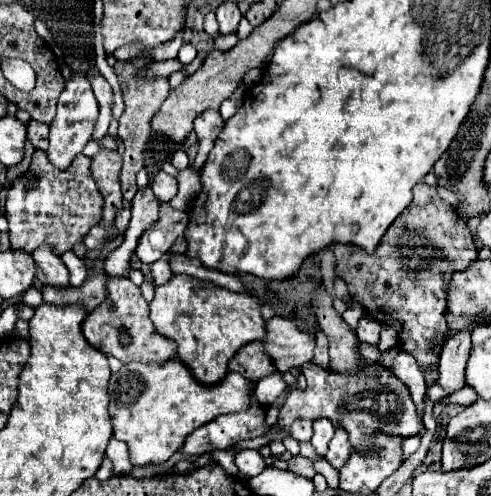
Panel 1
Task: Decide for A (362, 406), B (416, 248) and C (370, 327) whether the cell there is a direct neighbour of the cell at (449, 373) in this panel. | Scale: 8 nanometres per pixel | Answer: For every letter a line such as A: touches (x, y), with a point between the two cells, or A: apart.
A: apart
B: touches (439, 353)
C: apart

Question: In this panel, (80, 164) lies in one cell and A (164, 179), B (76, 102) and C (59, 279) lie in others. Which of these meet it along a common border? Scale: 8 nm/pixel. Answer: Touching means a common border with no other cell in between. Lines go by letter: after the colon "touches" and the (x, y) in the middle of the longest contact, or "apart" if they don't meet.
A: apart
B: touches (59, 167)
C: touches (51, 246)

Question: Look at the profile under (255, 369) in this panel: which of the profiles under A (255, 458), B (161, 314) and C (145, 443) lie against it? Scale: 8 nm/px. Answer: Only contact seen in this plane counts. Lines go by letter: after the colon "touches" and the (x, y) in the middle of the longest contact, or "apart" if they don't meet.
A: apart
B: touches (237, 351)
C: touches (242, 376)

